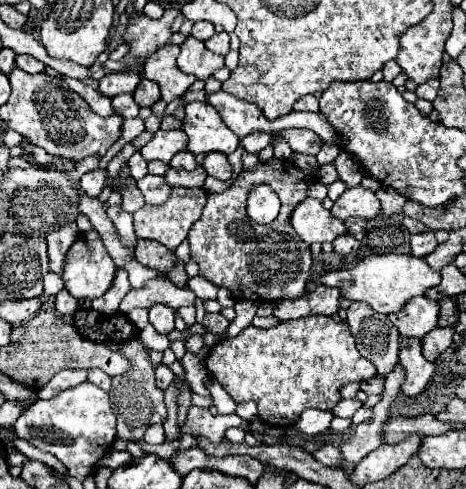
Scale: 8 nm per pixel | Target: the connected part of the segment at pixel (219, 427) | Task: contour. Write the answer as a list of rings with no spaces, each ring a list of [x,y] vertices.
[[[191,407],[185,425],[181,427],[181,433],[191,433],[195,435],[203,435],[207,437],[211,443],[219,443],[225,437],[225,431],[229,427],[239,427],[249,431],[249,421],[241,419],[239,415],[231,413],[231,415],[217,415],[209,409],[201,409],[201,407]]]

